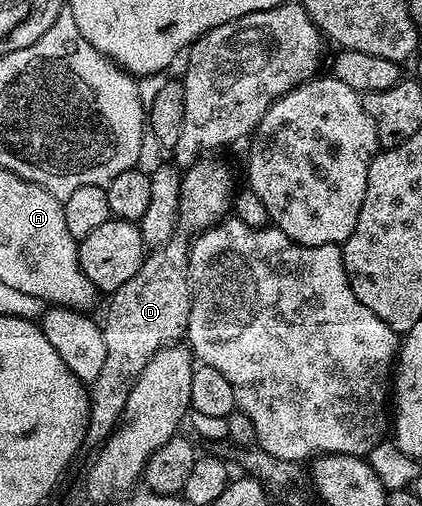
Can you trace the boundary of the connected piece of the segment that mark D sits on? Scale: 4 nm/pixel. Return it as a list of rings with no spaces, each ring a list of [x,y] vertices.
[[[176,234],[169,242],[165,242],[161,247],[148,251],[143,257],[143,264],[115,292],[110,293],[107,304],[107,313],[101,316],[103,333],[105,334],[105,363],[101,369],[101,374],[89,385],[89,395],[91,397],[91,409],[89,410],[89,422],[87,423],[88,445],[102,445],[104,440],[108,440],[111,433],[119,424],[125,410],[125,402],[129,402],[129,390],[141,378],[145,366],[149,366],[149,358],[157,354],[166,344],[173,344],[184,339],[187,327],[189,326],[189,314],[191,313],[191,278],[187,274],[187,253],[189,251],[188,237]]]

